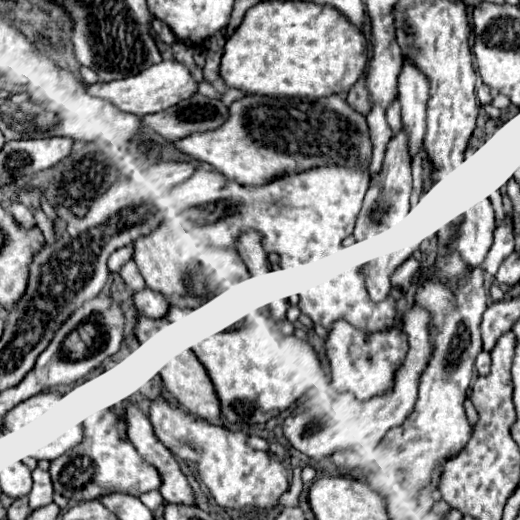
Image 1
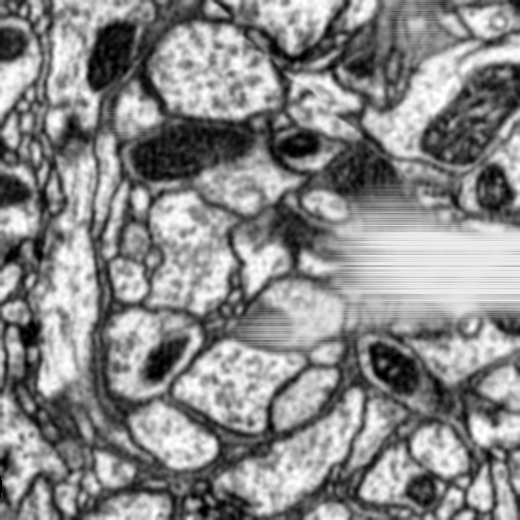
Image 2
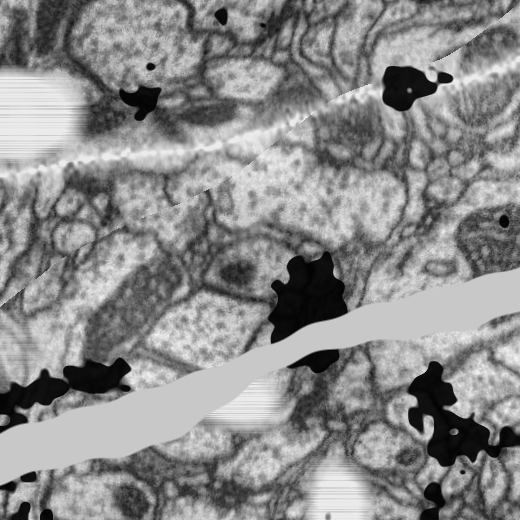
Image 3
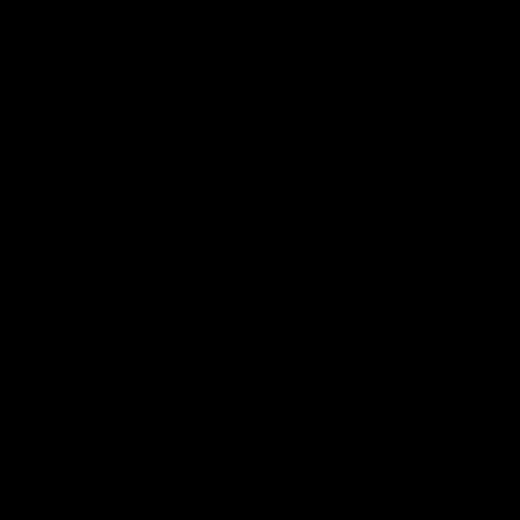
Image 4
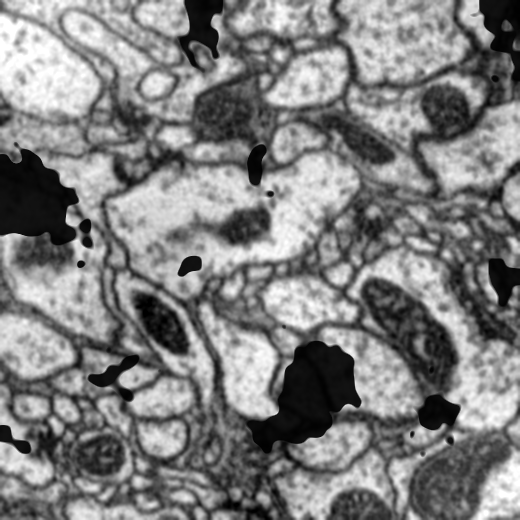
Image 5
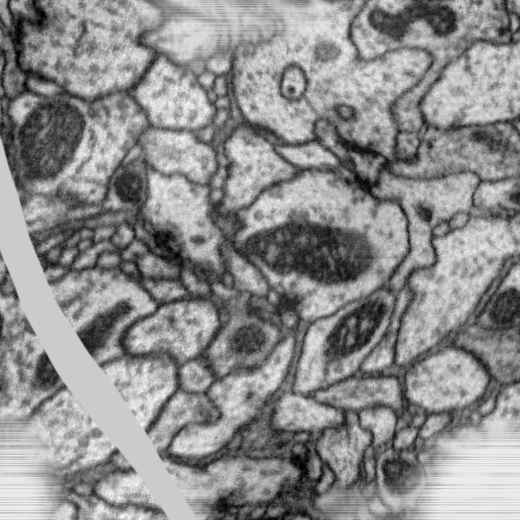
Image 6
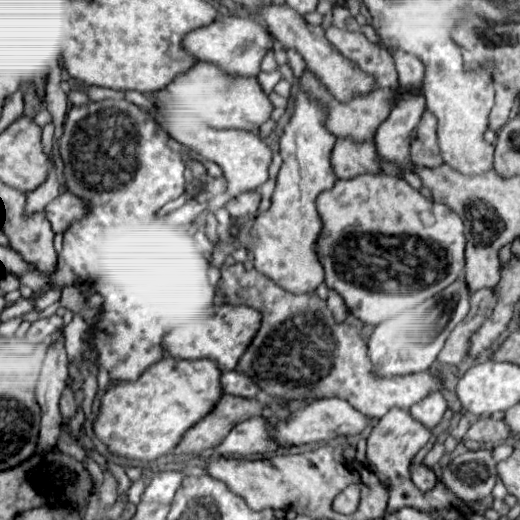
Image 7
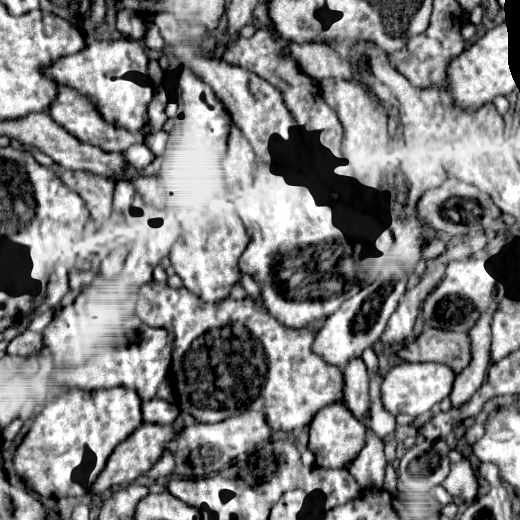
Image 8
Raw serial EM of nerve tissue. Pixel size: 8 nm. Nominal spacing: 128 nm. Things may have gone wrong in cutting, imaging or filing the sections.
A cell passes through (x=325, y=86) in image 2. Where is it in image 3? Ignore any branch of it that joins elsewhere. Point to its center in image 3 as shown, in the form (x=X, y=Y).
(x=242, y=79)

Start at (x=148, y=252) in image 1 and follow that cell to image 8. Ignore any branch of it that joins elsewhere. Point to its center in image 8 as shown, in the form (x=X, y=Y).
(x=135, y=357)

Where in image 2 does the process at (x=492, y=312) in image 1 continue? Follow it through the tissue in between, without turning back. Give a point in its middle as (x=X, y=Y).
(x=15, y=311)

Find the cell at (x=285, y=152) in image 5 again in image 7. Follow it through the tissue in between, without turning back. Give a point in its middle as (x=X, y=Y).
(x=244, y=160)

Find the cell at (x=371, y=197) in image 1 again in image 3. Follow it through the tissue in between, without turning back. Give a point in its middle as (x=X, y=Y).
(x=86, y=213)

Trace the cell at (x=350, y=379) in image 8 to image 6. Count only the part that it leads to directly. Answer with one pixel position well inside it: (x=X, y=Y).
(x=382, y=423)

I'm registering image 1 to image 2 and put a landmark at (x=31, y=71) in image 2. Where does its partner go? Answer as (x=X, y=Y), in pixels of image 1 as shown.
(x=491, y=61)

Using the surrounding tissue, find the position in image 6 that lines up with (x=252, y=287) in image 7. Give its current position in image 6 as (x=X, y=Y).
(x=193, y=285)

